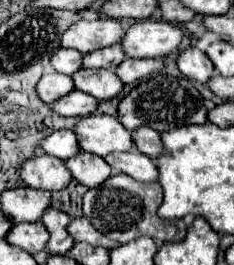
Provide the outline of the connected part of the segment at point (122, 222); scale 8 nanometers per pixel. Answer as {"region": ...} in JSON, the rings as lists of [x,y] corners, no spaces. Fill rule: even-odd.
{"region":[[[117,174],[117,176],[111,176],[109,180],[105,180],[101,186],[91,188],[83,196],[83,214],[91,220],[91,224],[99,232],[105,232],[105,236],[109,236],[111,240],[117,240],[121,244],[127,244],[141,236],[149,236],[159,244],[181,242],[185,238],[187,224],[183,220],[161,220],[157,216],[161,200],[163,200],[161,184],[157,184],[157,182],[143,184],[143,182],[133,180],[131,176]],[[159,230],[163,230],[165,234],[159,234]]]}

